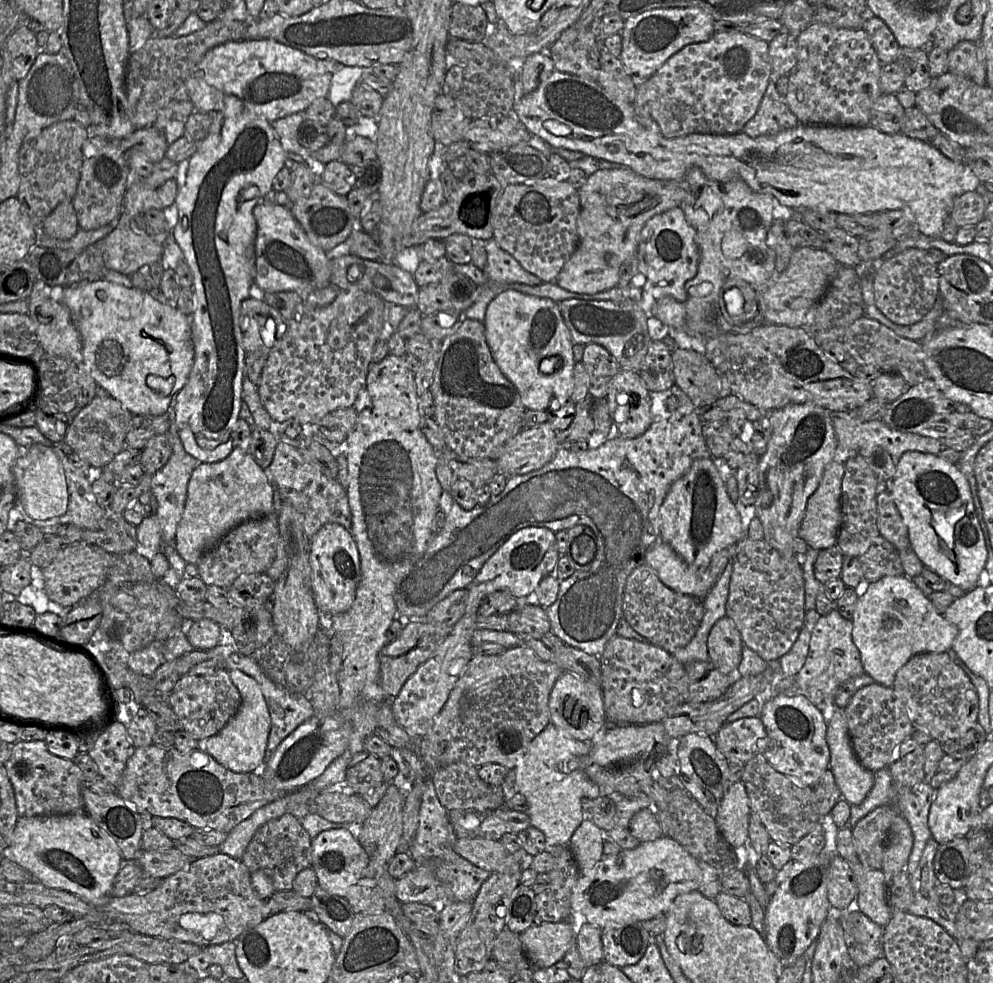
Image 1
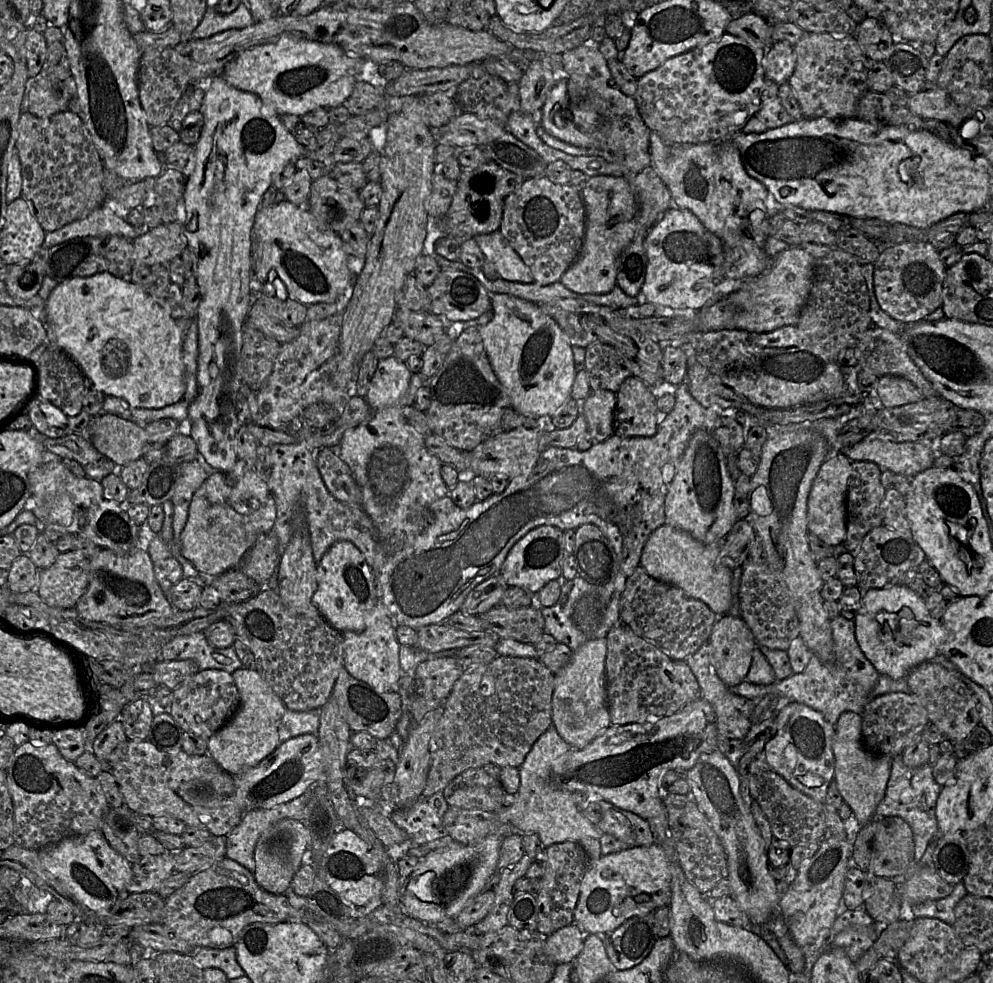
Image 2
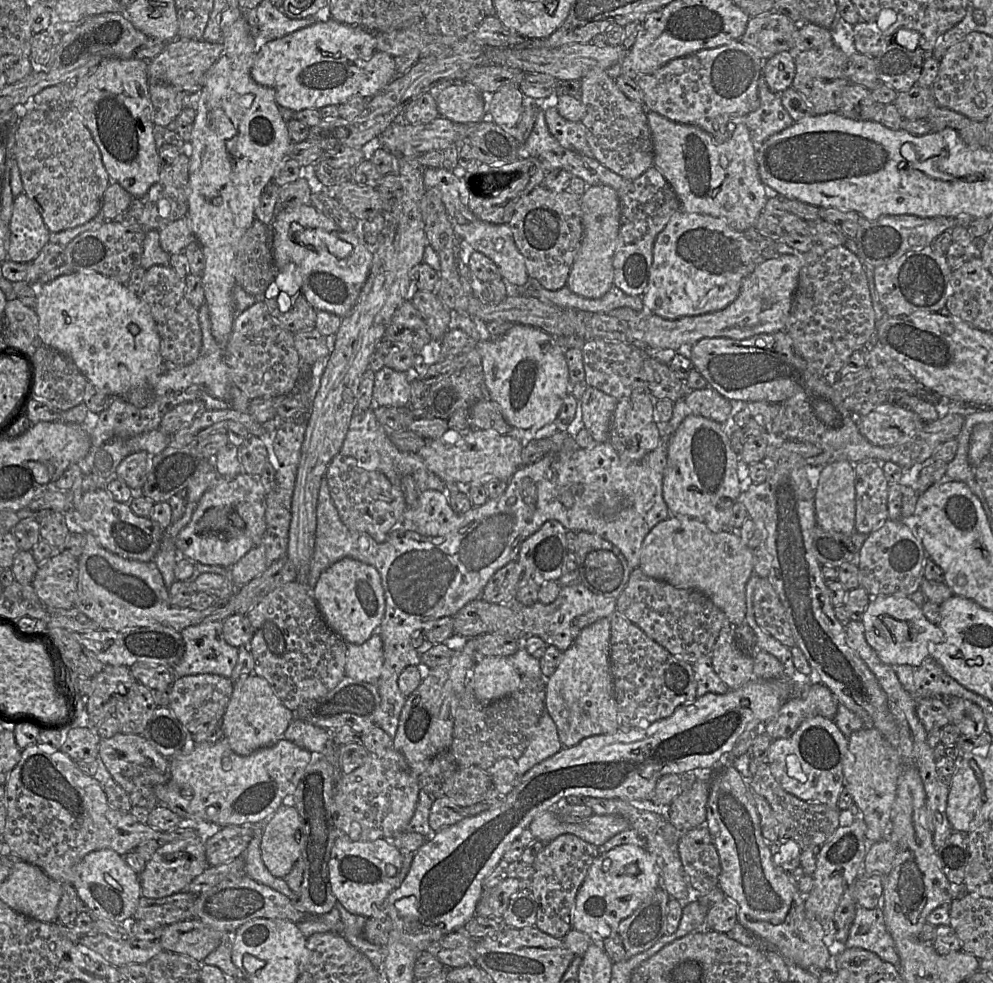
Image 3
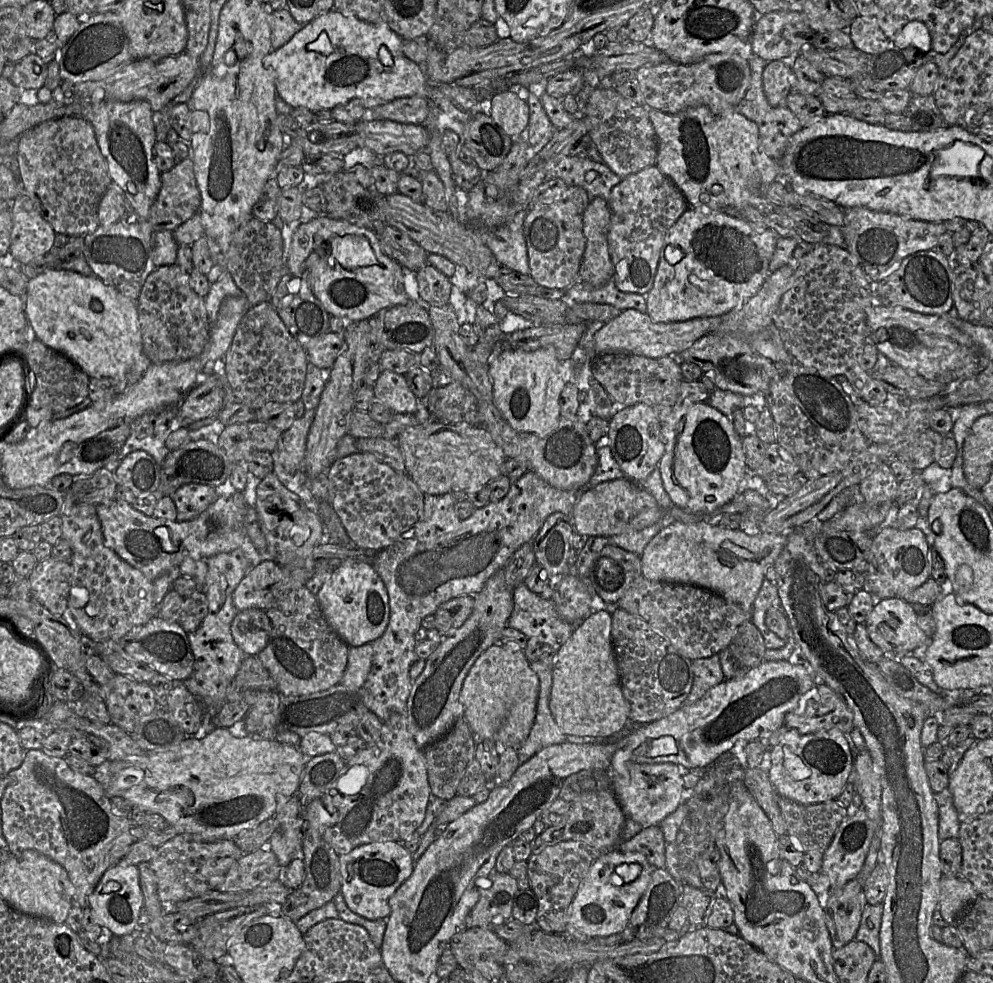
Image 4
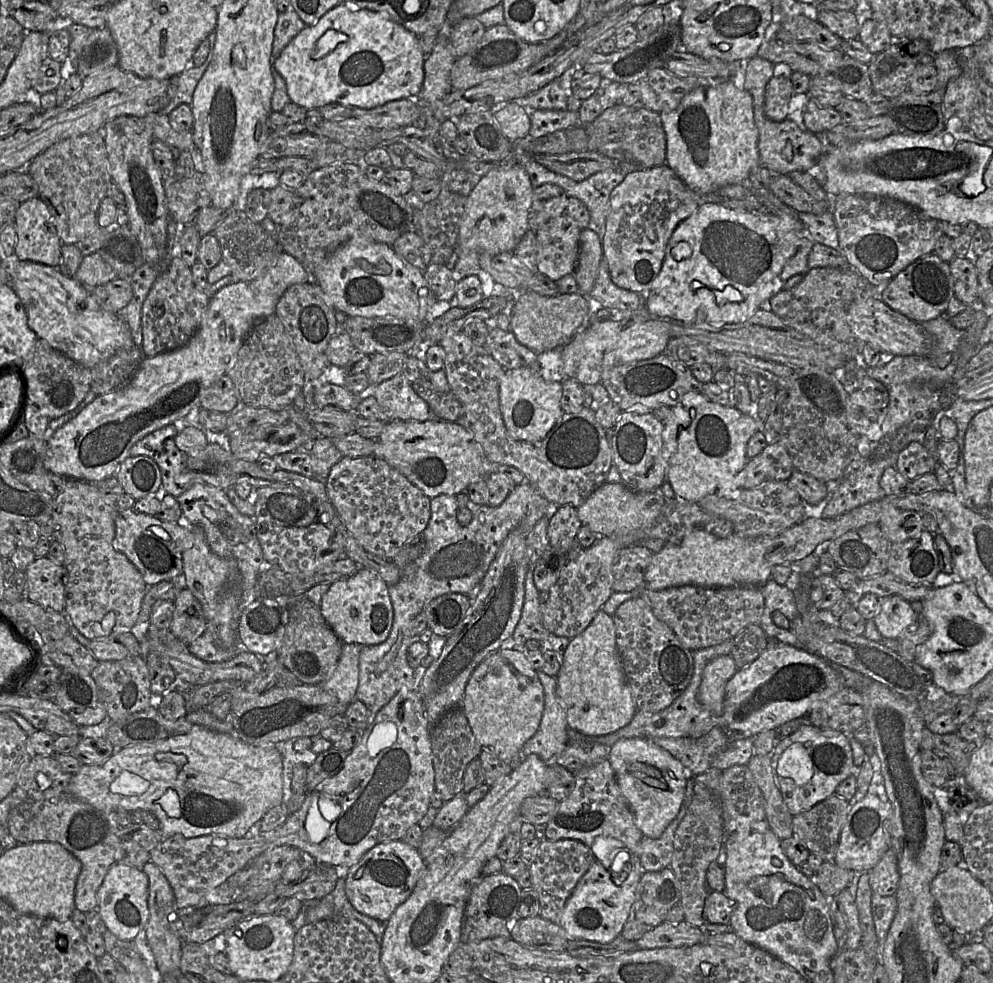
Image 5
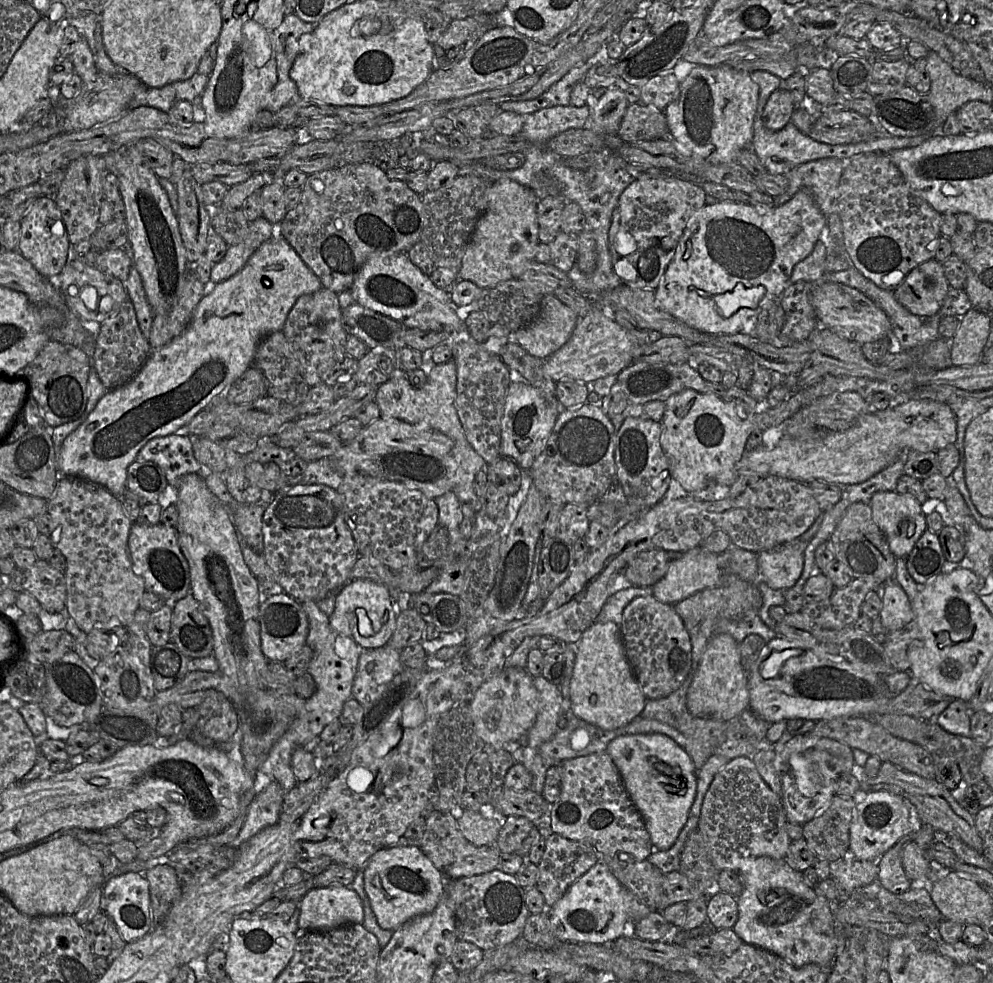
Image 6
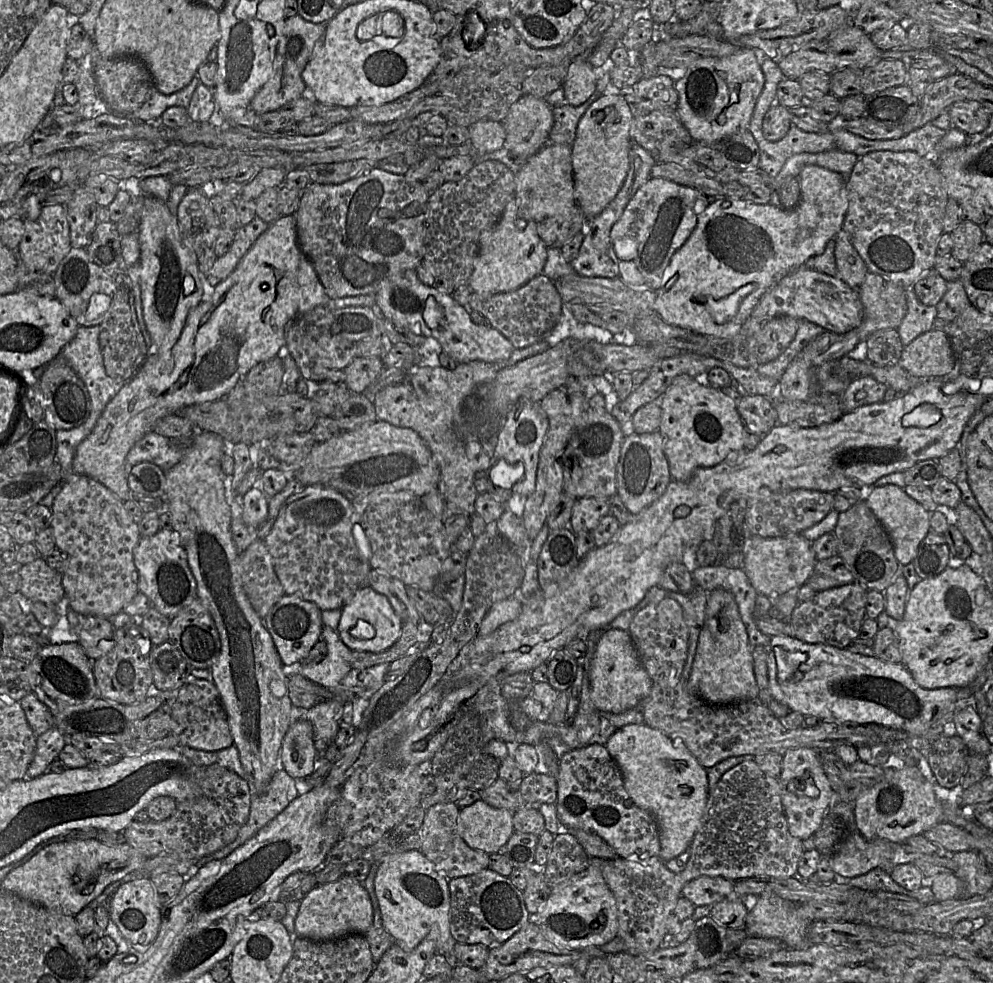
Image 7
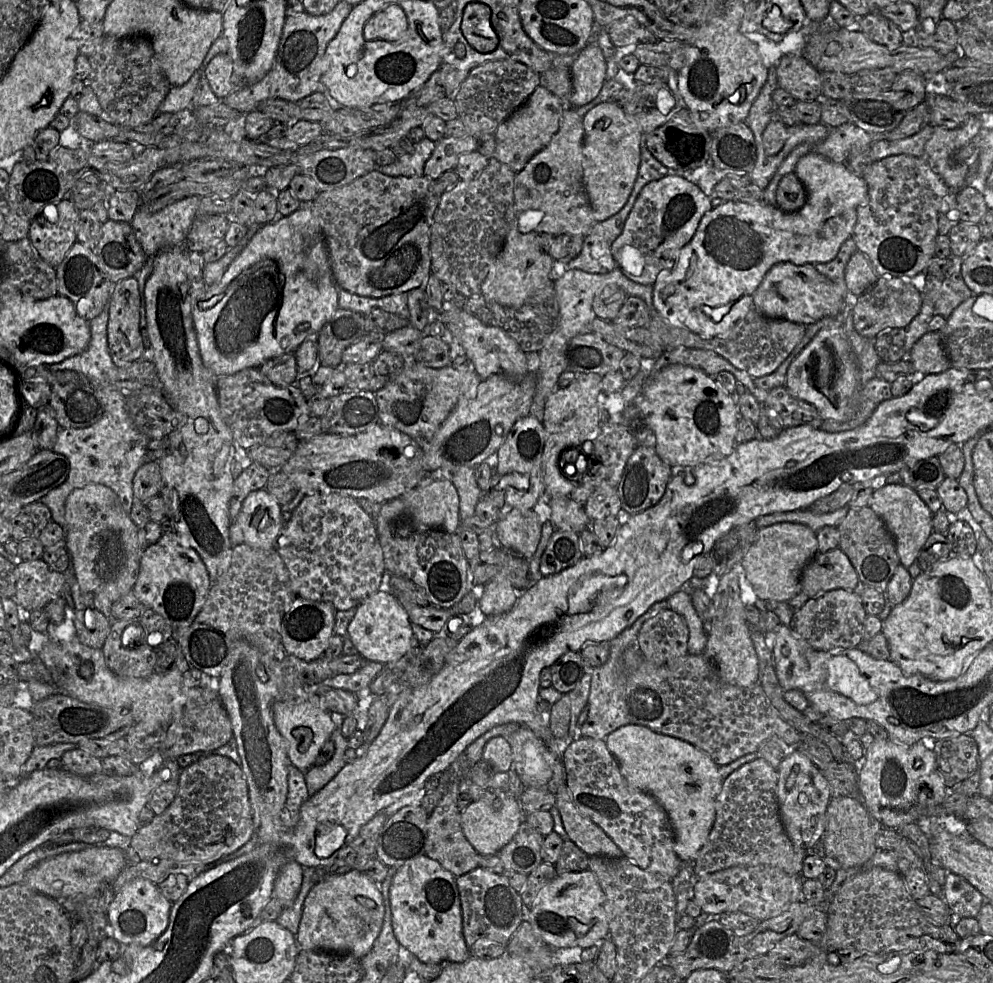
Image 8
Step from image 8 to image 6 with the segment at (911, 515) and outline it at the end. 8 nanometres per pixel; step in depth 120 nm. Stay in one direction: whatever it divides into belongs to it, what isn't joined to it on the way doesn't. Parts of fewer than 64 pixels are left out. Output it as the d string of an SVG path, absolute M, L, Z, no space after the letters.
M897 491L875 492L869 502L874 522L884 534L889 549L896 558L906 558L927 529L921 504L909 494Z

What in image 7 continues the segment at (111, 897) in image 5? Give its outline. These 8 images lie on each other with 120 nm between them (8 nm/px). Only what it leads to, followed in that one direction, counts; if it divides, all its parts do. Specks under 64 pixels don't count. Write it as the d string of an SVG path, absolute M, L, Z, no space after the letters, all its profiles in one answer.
M149 877L135 878L118 887L112 897L111 919L121 935L132 945L148 945L155 940L163 920L163 907Z

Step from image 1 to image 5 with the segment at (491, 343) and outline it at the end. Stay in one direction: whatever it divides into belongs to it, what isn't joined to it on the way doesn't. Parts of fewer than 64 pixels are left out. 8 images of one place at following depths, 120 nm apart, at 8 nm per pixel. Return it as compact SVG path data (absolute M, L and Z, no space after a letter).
M520 367L506 370L500 381L499 403L509 436L526 442L543 440L563 414L561 396L561 382L546 381L532 368Z

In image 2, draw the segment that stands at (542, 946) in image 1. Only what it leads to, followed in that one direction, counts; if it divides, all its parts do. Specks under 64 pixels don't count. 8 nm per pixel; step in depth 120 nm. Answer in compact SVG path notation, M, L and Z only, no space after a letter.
M572 923L545 936L545 952L557 964L570 962L578 957L589 934L581 932L577 924Z

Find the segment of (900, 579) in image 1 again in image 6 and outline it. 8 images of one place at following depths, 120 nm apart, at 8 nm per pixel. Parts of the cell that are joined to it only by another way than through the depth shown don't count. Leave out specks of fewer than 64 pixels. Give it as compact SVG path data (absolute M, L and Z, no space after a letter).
M893 579L881 587L882 608L879 614L886 632L899 630L914 621L911 602Z

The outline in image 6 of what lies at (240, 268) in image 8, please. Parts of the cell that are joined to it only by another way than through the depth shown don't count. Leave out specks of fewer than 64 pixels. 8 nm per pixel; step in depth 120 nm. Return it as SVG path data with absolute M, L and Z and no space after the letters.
M280 235L263 243L245 266L231 278L216 284L211 294L200 301L185 330L165 346L153 349L150 356L126 384L107 391L87 419L64 440L58 470L68 477L84 478L121 496L126 488L127 469L140 449L155 437L176 433L253 365L260 341L272 332L282 331L296 300L322 288L319 278L304 263L295 249Z

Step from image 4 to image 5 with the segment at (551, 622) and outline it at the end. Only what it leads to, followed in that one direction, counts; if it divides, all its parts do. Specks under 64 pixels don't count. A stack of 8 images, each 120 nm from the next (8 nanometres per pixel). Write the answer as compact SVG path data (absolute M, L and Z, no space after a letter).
M530 564L525 578L525 598L522 607L521 617L512 634L513 649L524 653L524 645L527 640L540 641L543 650L552 649L560 655L561 660L570 642L569 638L559 637L542 624L542 612L539 604L539 591L535 586L533 570L536 564Z

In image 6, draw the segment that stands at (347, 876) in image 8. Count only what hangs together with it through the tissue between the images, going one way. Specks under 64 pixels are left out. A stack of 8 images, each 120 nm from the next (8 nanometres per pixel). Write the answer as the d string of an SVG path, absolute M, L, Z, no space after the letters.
M350 886L313 888L299 901L298 925L305 930L329 930L346 924L361 924L364 919L362 901Z

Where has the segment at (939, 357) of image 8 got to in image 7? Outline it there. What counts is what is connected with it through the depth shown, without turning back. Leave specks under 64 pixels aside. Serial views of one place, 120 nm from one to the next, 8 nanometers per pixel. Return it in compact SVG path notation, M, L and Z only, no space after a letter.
M930 330L903 347L898 365L917 379L943 377L956 370L956 359L945 332Z

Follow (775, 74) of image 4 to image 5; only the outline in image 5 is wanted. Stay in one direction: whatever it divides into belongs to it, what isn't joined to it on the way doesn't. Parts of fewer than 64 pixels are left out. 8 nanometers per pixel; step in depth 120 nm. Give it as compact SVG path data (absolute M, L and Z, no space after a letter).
M773 76L765 90L765 114L775 122L788 117L789 104L794 95L793 85L788 77Z

